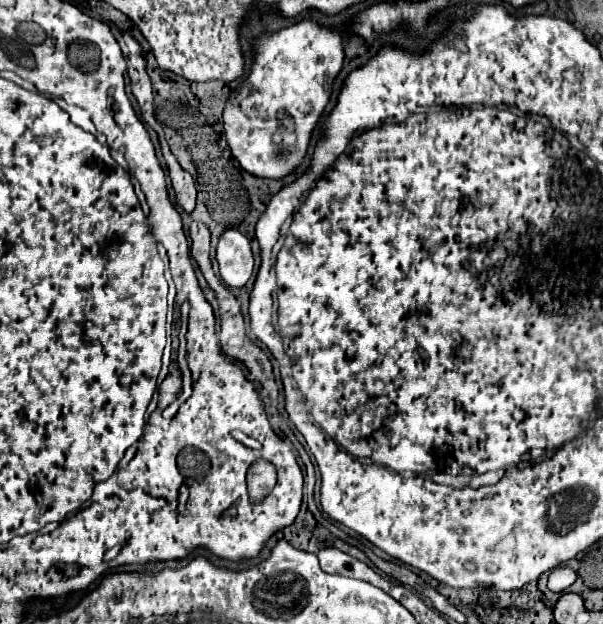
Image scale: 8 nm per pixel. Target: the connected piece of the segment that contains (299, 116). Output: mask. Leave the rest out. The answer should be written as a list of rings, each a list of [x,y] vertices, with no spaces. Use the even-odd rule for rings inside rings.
[[[297,22],[277,34],[259,38],[249,78],[253,92],[241,100],[237,108],[231,108],[229,98],[223,112],[227,144],[245,172],[259,178],[281,180],[299,168],[307,154],[311,132],[331,98],[327,80],[337,78],[343,60],[341,36],[319,28],[315,22]],[[291,132],[295,134],[293,140],[289,140]]]

